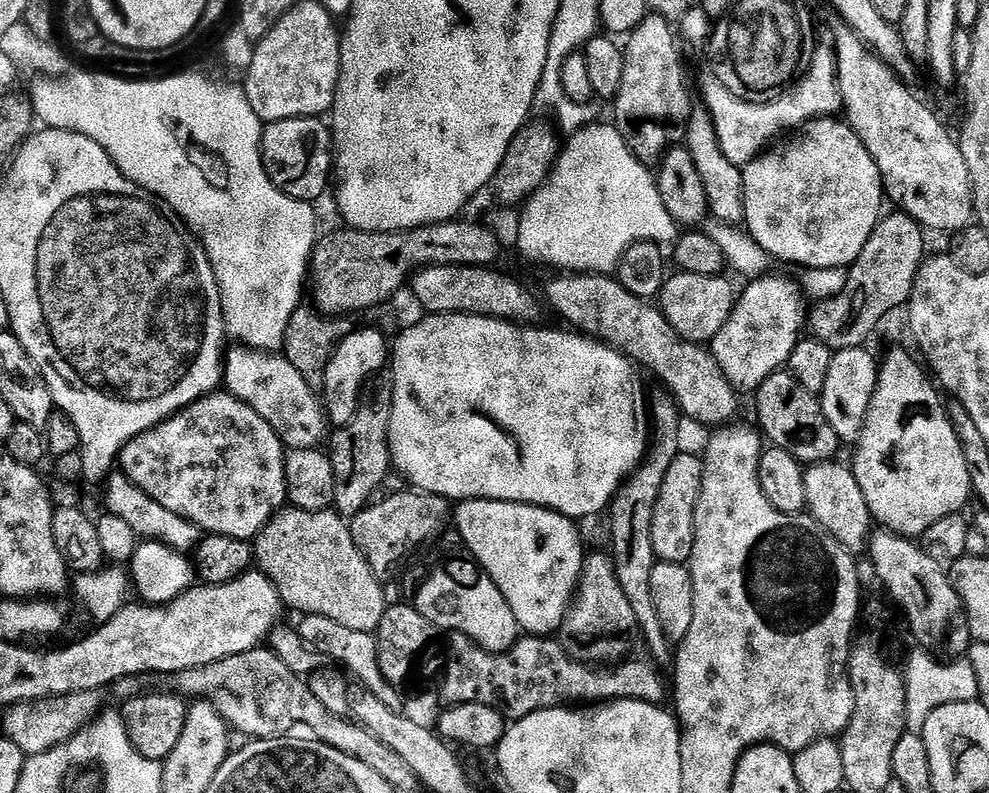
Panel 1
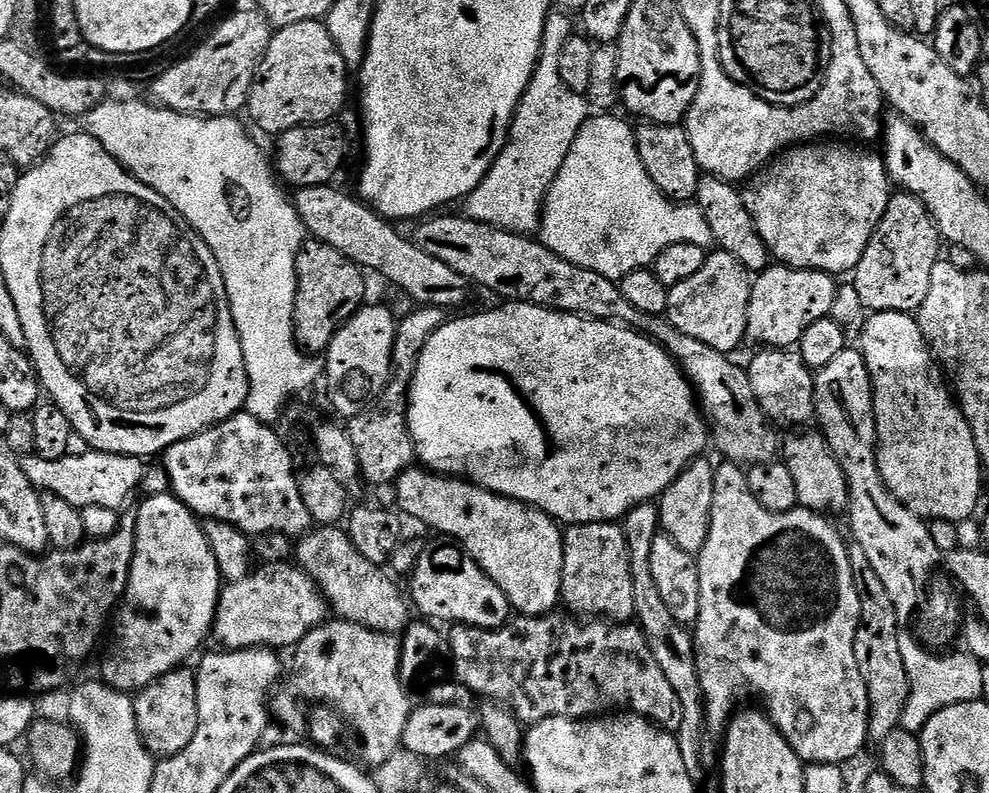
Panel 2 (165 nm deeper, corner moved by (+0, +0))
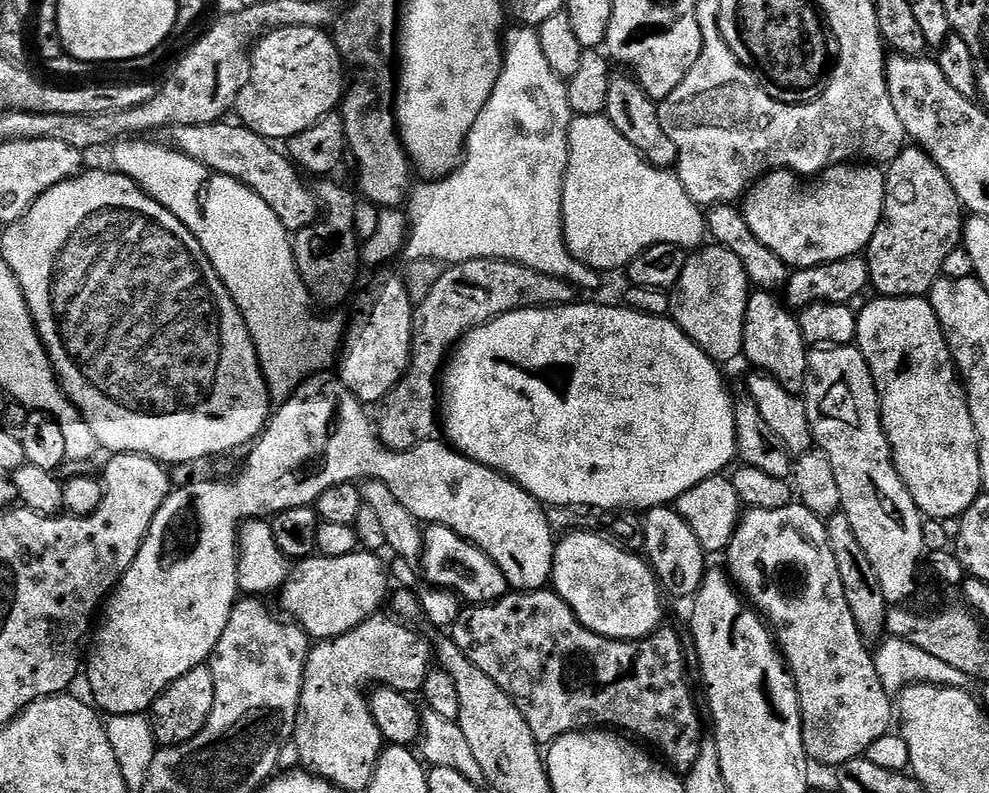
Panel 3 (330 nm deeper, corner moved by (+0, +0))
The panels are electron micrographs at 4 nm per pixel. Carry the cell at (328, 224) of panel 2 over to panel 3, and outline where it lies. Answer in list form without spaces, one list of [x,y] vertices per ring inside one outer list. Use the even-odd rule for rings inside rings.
[[[217,122],[215,124],[199,124],[198,126],[178,126],[171,129],[171,147],[182,154],[194,158],[194,162],[202,162],[210,171],[222,174],[226,178],[234,178],[242,182],[274,214],[278,214],[278,222],[288,233],[295,234],[308,228],[318,218],[318,205],[311,187],[307,188],[300,179],[301,173],[283,151],[276,152],[277,145],[259,136],[254,130],[233,122]]]

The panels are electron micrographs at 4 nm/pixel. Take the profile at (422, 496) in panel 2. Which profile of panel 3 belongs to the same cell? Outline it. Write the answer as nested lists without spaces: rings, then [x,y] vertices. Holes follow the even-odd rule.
[[[317,374],[305,380],[293,392],[291,398],[283,401],[277,407],[280,408],[277,412],[275,409],[271,413],[268,423],[264,425],[263,432],[260,433],[255,443],[251,445],[250,451],[252,453],[249,454],[248,461],[245,462],[240,476],[234,477],[233,480],[196,480],[193,484],[186,485],[185,488],[177,487],[168,495],[166,502],[162,502],[162,510],[158,510],[158,514],[154,514],[154,522],[138,550],[138,558],[134,558],[130,570],[126,570],[126,574],[121,578],[120,583],[112,589],[112,595],[108,597],[103,605],[102,616],[104,612],[104,621],[101,624],[99,621],[95,625],[94,635],[91,637],[90,647],[86,652],[88,688],[92,691],[93,698],[91,697],[91,699],[94,701],[95,707],[101,713],[108,716],[147,713],[151,709],[152,703],[158,698],[158,694],[162,694],[162,690],[166,690],[166,686],[170,686],[170,682],[182,678],[182,674],[186,674],[190,670],[194,670],[198,665],[205,663],[211,657],[214,646],[218,646],[218,638],[222,638],[222,630],[226,630],[226,622],[230,622],[232,607],[238,599],[236,585],[238,582],[238,570],[236,569],[237,536],[240,533],[241,525],[245,521],[257,518],[271,518],[277,512],[290,510],[294,506],[315,505],[318,497],[326,490],[330,490],[330,486],[342,486],[343,484],[366,480],[381,480],[389,488],[390,494],[394,494],[394,498],[398,498],[398,502],[402,502],[402,506],[406,506],[406,510],[410,510],[410,514],[414,514],[414,518],[419,520],[421,525],[441,524],[450,530],[454,530],[454,534],[458,534],[464,540],[468,540],[474,546],[481,548],[492,559],[494,566],[498,566],[498,570],[502,570],[502,574],[506,574],[506,582],[509,589],[518,592],[538,592],[549,587],[552,579],[552,559],[556,549],[556,540],[554,539],[554,529],[545,505],[541,504],[539,500],[535,500],[526,490],[522,490],[522,486],[515,484],[509,476],[503,476],[500,472],[495,472],[490,466],[482,466],[478,462],[466,458],[443,439],[427,440],[422,442],[422,446],[414,446],[414,450],[406,450],[405,452],[387,451],[384,445],[380,443],[380,437],[376,435],[370,416],[364,413],[367,412],[365,405],[360,403],[360,399],[339,378],[335,375],[328,375],[332,374]]]

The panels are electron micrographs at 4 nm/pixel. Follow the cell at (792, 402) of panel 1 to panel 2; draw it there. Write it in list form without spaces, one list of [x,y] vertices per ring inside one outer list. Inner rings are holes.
[[[761,347],[760,352],[749,364],[746,371],[750,386],[754,386],[754,398],[762,406],[765,416],[773,425],[781,424],[788,430],[800,430],[816,420],[816,378],[813,369],[802,362],[799,351],[786,348]]]

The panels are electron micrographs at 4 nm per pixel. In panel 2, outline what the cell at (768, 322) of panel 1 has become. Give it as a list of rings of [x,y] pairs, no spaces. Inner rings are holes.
[[[769,266],[752,281],[747,339],[765,348],[791,349],[799,345],[806,326],[831,316],[837,287],[837,277],[830,272]]]

